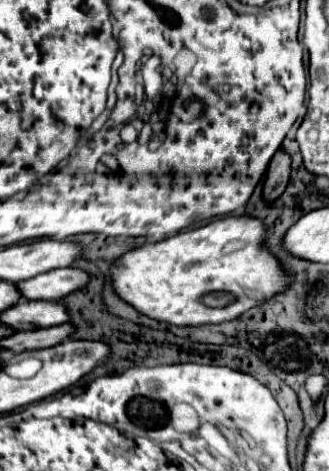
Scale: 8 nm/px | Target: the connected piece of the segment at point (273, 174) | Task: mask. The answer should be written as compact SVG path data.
M277 151L269 163L269 171L267 171L267 177L263 183L263 201L265 203L273 203L285 191L285 185L289 181L289 171L291 171L289 165L291 165L289 155L283 151Z

